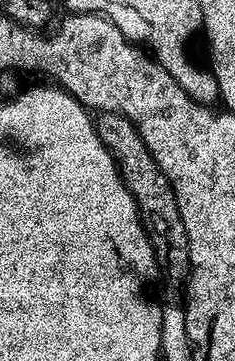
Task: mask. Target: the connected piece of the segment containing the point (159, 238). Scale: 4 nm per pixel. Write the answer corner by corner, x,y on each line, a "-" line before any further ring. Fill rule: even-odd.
103,111
97,116
96,126
100,141
104,141
108,153
112,153
124,185
136,201
138,216
150,237
154,255
164,268
164,275
166,271
167,281
172,286
181,288
190,274
190,250
188,233
184,233
184,221
180,221
180,209
176,205
176,193
168,177
164,177
164,173
158,168
152,153
148,153
148,145
144,145
144,137
140,137
136,125
132,125
128,117

